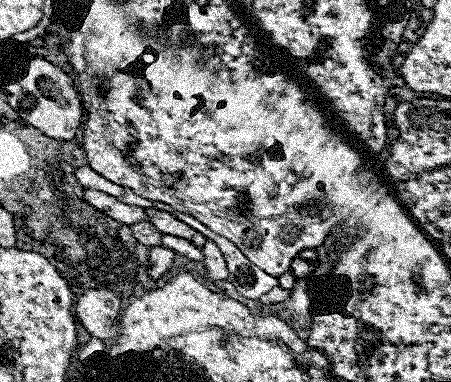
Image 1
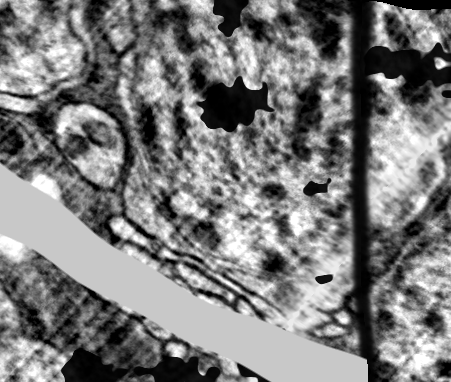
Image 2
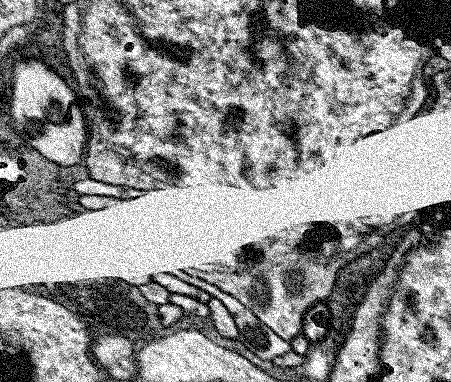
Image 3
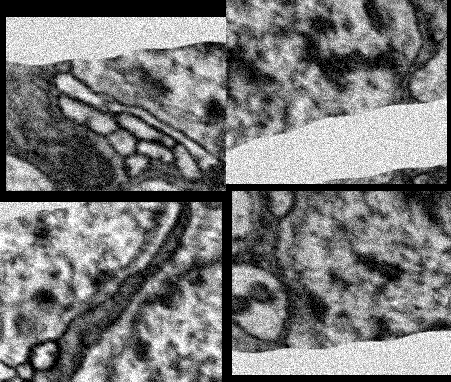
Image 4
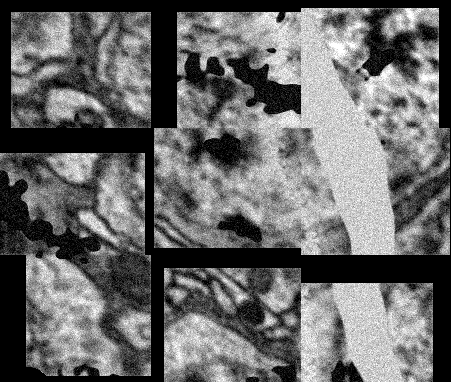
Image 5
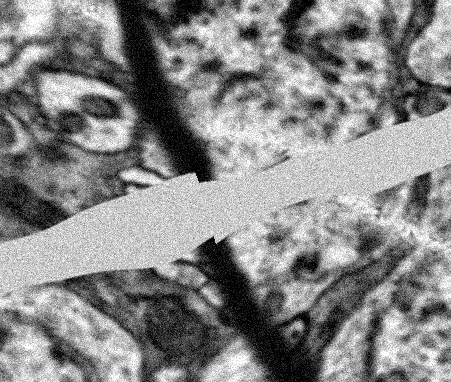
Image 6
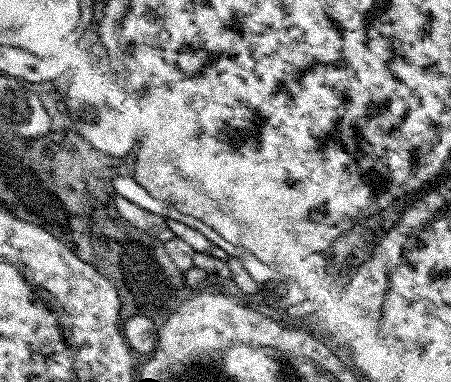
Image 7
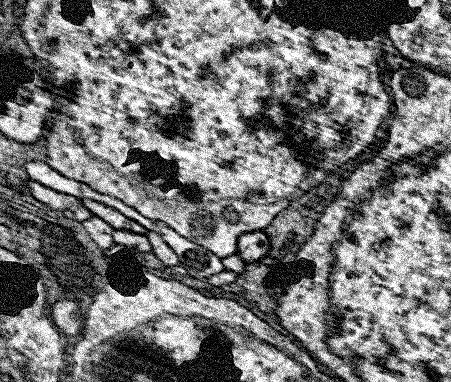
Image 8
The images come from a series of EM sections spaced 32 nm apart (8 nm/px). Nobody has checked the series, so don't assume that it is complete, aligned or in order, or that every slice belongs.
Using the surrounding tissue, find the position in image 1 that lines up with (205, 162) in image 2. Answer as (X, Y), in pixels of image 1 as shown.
(170, 106)

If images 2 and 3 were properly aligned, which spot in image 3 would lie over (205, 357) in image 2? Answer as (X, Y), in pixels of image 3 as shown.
(200, 318)

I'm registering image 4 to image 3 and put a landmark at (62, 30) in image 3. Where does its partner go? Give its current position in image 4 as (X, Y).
(274, 242)

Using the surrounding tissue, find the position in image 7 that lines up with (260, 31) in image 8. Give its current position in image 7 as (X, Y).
(338, 51)

